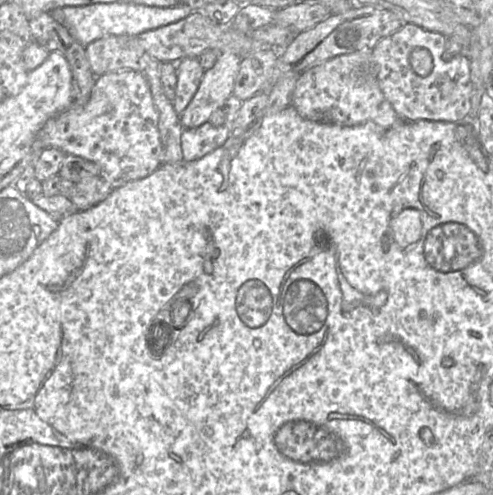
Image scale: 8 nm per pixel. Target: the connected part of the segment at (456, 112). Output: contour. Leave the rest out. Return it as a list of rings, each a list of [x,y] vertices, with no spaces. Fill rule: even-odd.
[[[405,23],[396,32],[382,38],[372,49],[379,87],[401,120],[450,123],[468,121],[473,88],[470,62],[464,52],[444,61],[442,54],[445,51],[446,39],[440,33]],[[416,48],[427,49],[432,56],[433,68],[426,77],[418,76],[411,68],[409,56]]]

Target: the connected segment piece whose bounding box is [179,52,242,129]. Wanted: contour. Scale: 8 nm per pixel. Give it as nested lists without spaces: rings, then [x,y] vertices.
[[[222,52],[215,65],[204,72],[197,92],[179,115],[184,128],[197,128],[207,122],[212,113],[222,108],[233,94],[242,58]]]

